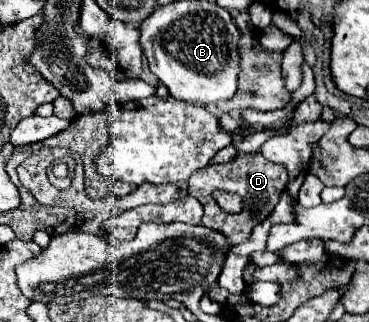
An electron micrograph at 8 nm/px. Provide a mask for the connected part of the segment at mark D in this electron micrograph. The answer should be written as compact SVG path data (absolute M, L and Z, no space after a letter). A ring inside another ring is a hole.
M238 154L228 164L206 166L194 172L188 180L188 194L194 196L202 204L204 208L202 224L206 228L214 228L216 232L224 234L226 240L230 240L230 244L240 244L248 240L252 228L260 224L262 220L266 220L266 216L274 210L286 182L288 182L288 174L286 174L286 168L282 168L280 164L266 160L262 154ZM212 188L224 188L228 192L238 192L244 198L244 210L240 214L226 214L212 198Z

